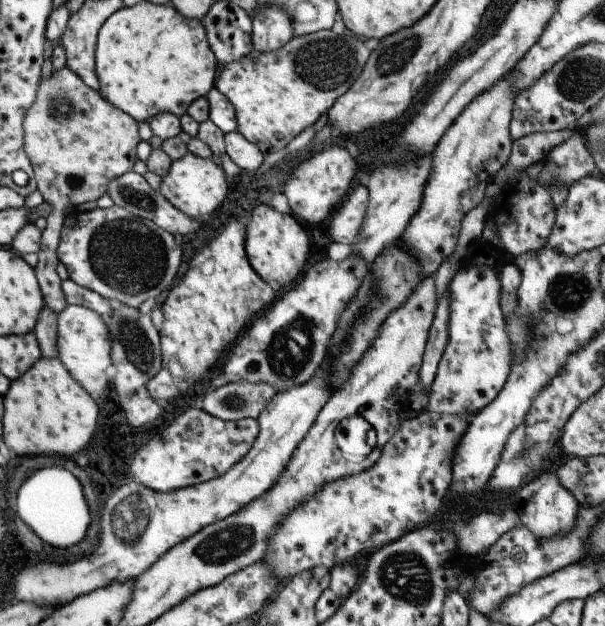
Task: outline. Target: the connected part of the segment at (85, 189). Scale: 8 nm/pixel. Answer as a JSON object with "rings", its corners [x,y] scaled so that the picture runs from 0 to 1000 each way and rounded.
{"rings":[[[112,109],[86,110],[81,126],[66,125],[56,165],[43,176],[38,190],[38,236],[55,270],[60,304],[71,315],[71,321],[86,332],[74,350],[76,363],[68,369],[64,399],[60,404],[61,422],[55,431],[71,482],[93,503],[112,487],[101,463],[101,447],[93,438],[93,420],[96,420],[93,396],[104,347],[109,343],[106,334],[126,331],[140,321],[159,321],[172,307],[175,308],[179,294],[188,284],[218,275],[221,259],[226,256],[221,241],[230,225],[233,222],[221,190],[185,171],[162,145],[142,139],[137,129]]]}

